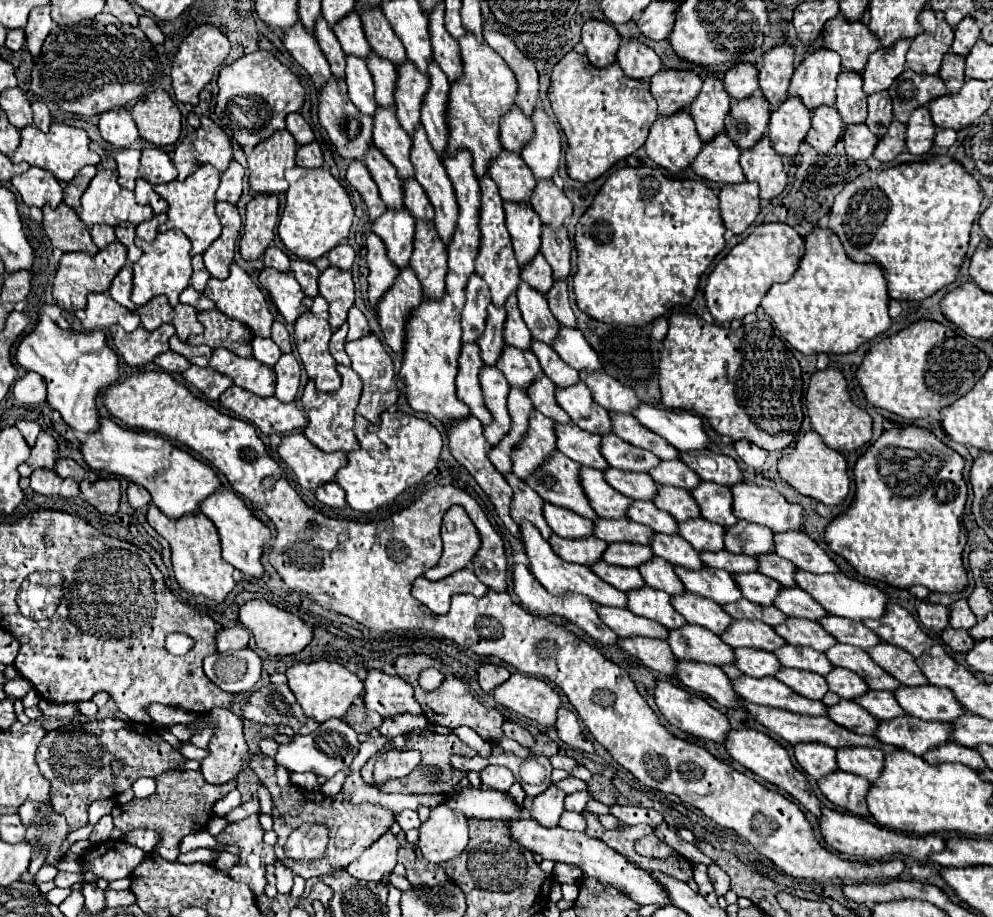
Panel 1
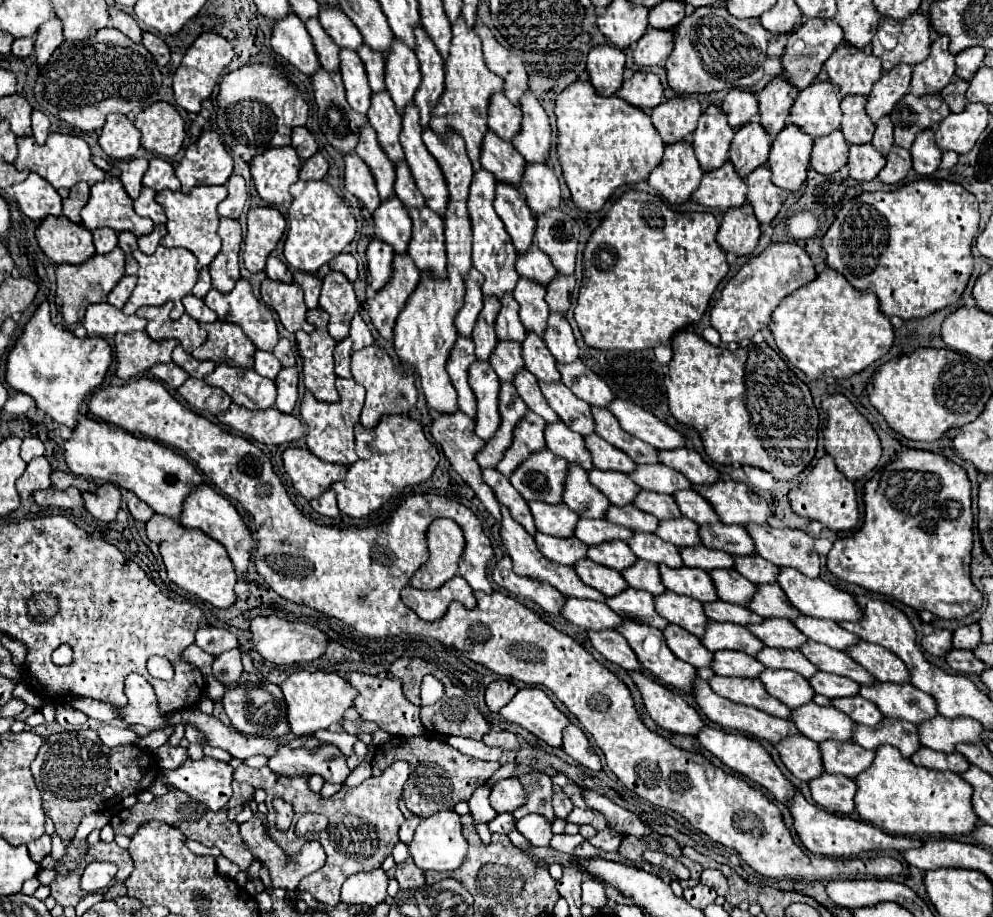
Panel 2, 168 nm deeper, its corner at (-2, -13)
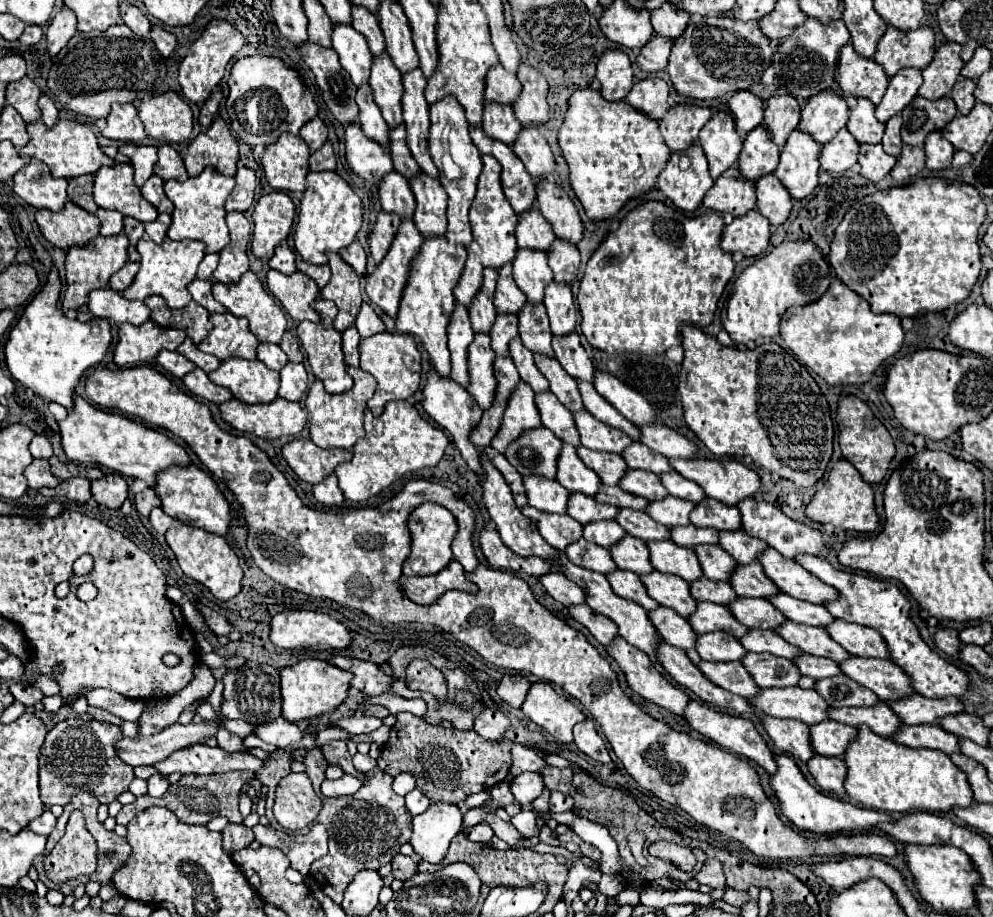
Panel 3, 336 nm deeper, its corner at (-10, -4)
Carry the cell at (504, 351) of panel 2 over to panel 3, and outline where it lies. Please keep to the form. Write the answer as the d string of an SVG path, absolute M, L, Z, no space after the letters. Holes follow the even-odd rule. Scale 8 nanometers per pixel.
M497 314L497 320L495 320L489 336L491 336L491 348L497 354L507 356L509 342L513 338L517 338L517 314Z

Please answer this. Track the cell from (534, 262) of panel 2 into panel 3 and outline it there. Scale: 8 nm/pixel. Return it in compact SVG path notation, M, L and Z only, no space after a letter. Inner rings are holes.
M533 206L533 212L525 212L525 216L519 216L515 238L519 248L535 248L547 252L549 244L553 244L555 240L555 234L549 228L545 216L541 216L541 212L537 212L537 208Z

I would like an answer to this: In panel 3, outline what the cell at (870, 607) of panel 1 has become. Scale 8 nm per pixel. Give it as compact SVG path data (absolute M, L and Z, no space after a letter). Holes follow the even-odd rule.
M765 548L765 552L759 556L759 562L763 566L765 576L769 576L769 580L789 596L813 604L823 604L837 598L835 588L821 582L817 576L807 572L795 560L781 556L773 548Z

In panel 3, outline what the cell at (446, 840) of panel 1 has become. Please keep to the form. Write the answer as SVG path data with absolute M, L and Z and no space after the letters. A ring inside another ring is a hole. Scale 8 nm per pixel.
M431 804L413 818L413 836L409 844L427 862L439 864L451 840L461 832L461 810L455 804Z

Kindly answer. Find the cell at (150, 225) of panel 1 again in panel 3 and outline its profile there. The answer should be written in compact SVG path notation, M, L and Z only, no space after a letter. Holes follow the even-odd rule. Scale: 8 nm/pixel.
M159 214L157 220L145 224L145 234L147 234L147 238L153 240L155 244L161 244L161 240L163 240L165 234L167 234L169 224L171 224L171 216L169 216L169 214Z

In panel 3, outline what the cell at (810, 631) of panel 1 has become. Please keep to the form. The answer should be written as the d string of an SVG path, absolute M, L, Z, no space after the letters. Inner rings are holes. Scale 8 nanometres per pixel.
M737 598L727 608L747 628L773 630L781 622L785 622L785 616L765 598Z

